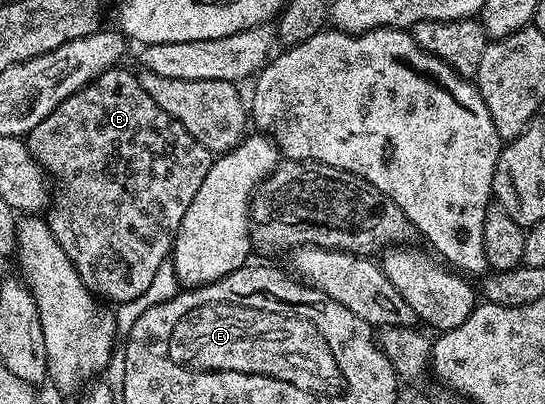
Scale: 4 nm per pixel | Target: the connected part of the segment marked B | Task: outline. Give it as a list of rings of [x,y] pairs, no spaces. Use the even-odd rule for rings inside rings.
[[[121,68],[100,73],[92,83],[75,91],[75,95],[63,99],[27,135],[31,155],[45,168],[56,188],[57,185],[61,188],[58,193],[56,190],[55,204],[47,213],[59,247],[67,251],[67,259],[73,261],[79,279],[83,279],[90,293],[112,303],[139,299],[147,291],[155,271],[170,260],[183,215],[187,215],[191,199],[203,187],[203,179],[207,179],[207,171],[215,160],[214,154],[193,138],[183,123],[167,115],[143,91],[136,72],[128,73]]]

